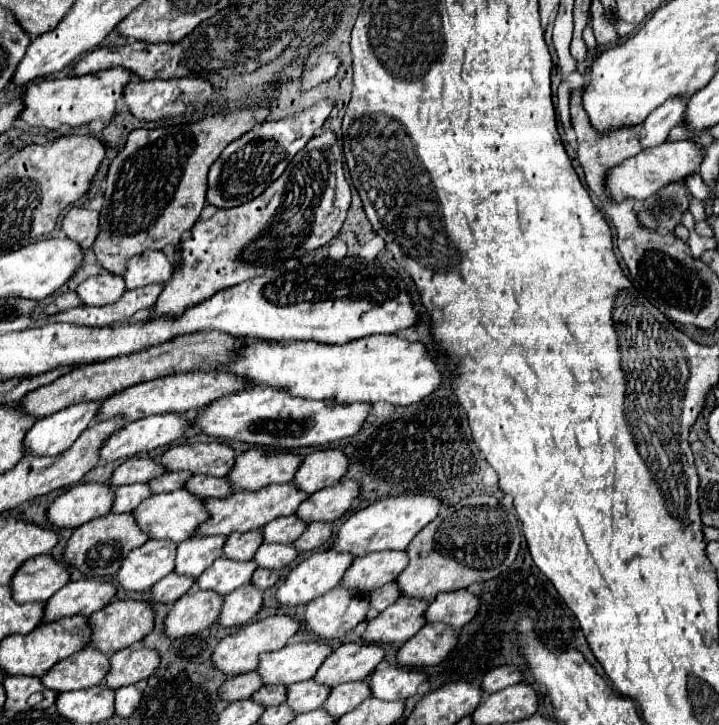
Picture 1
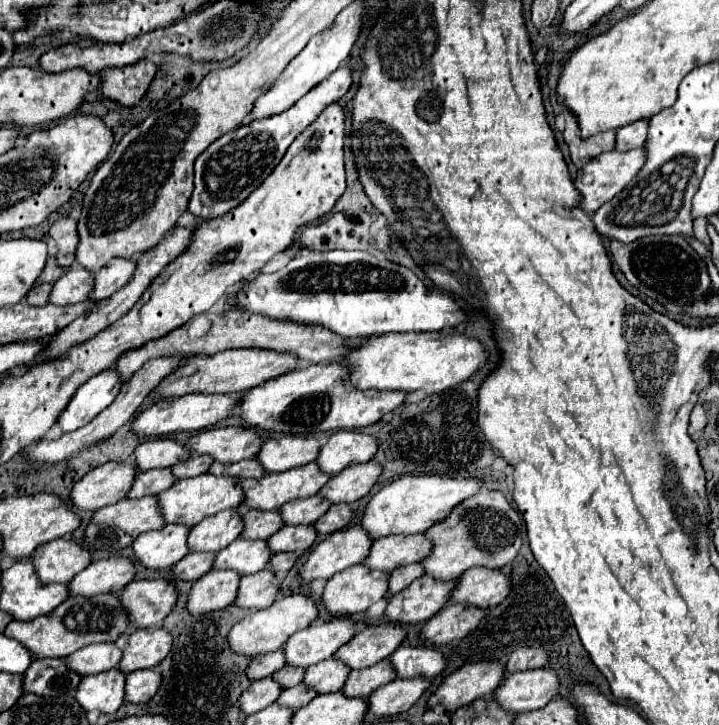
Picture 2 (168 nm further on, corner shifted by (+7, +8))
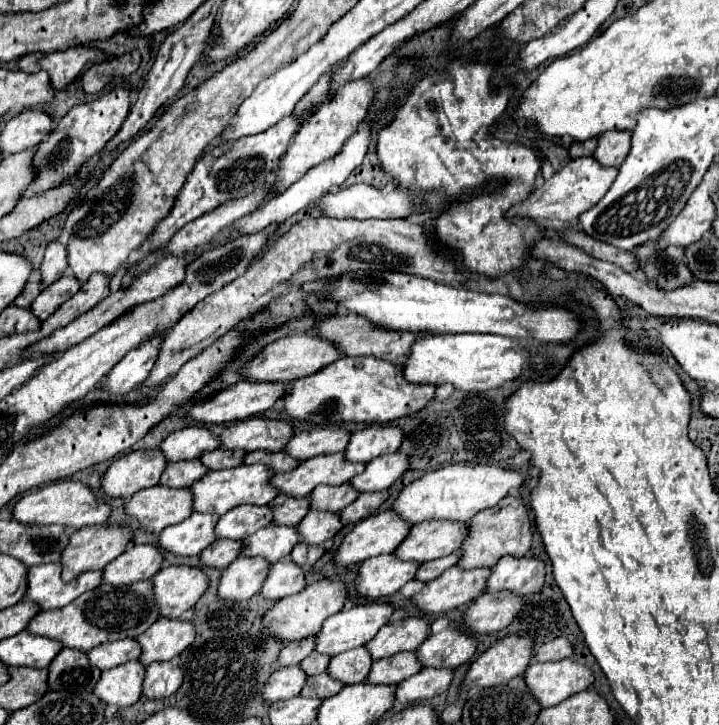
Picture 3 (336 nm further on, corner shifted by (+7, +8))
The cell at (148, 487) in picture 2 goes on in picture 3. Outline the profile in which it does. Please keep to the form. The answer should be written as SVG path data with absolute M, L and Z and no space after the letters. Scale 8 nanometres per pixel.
M188 460L188 462L174 462L168 464L168 468L160 476L160 486L170 488L188 488L198 480L198 476L204 476L208 470L200 464L200 460Z

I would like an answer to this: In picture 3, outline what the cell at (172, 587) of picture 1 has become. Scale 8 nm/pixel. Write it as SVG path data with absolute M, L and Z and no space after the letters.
M216 540L206 550L200 552L200 562L208 568L226 568L232 560L236 560L236 552L240 552L240 542L234 540Z

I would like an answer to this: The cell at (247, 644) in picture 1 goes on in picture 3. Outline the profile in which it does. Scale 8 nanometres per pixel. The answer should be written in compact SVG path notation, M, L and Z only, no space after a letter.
M328 580L314 582L308 588L300 590L298 594L292 594L292 596L286 596L286 598L278 600L262 616L262 628L270 636L274 636L276 640L282 640L282 642L294 642L294 640L308 638L308 636L312 636L314 632L320 630L320 624L328 616L336 614L342 608L344 600L346 600L346 588L344 588L344 584L340 584L340 582L328 582Z

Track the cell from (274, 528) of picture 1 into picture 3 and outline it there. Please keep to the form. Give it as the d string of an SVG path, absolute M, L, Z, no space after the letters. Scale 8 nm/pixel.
M344 484L344 486L316 486L310 494L310 510L340 512L354 498L358 498L358 492L350 484Z

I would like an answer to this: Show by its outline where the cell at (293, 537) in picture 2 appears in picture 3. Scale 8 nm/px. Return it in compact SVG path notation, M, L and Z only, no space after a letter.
M308 512L298 524L300 542L304 544L324 544L342 528L336 512Z

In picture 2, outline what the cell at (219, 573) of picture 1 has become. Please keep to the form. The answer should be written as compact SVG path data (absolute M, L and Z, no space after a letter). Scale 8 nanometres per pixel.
M236 538L230 546L220 550L216 554L214 570L218 568L232 568L240 572L242 576L260 572L268 566L268 560L272 558L272 550L268 548L266 540L244 540Z

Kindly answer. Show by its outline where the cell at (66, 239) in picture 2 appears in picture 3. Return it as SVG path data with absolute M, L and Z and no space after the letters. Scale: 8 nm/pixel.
M52 240L46 248L44 262L40 266L42 270L42 284L52 284L56 282L68 268L68 250L60 240Z

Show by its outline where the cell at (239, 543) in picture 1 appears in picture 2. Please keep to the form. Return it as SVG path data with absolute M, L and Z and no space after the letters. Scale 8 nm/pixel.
M248 510L244 514L244 532L242 538L262 538L266 540L268 536L272 536L276 530L280 530L284 526L284 520L280 516L278 510L274 512L260 512L260 510Z

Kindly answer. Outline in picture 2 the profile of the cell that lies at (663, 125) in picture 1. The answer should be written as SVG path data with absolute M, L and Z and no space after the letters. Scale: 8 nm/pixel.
M638 120L638 122L626 124L624 128L618 128L614 150L628 152L628 150L634 150L634 148L642 148L644 142L646 142L646 132L648 132L646 120Z

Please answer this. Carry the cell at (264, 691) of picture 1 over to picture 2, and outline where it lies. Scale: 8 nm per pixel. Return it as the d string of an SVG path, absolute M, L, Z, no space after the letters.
M284 666L282 670L278 670L276 674L272 674L272 678L276 682L280 682L284 688L292 688L296 684L302 682L304 678L304 668L292 668L292 666Z

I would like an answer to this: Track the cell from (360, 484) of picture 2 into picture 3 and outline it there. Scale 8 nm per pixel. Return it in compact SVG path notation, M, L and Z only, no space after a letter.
M394 452L370 460L366 464L366 470L362 474L356 474L348 484L360 494L380 492L390 488L406 470L408 470L408 456Z

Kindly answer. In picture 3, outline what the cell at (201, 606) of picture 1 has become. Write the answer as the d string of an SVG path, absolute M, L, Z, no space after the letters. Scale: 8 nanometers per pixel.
M236 558L230 566L222 570L218 582L218 598L220 600L248 600L258 594L260 584L264 582L264 572L268 572L270 564L264 560L248 560Z

